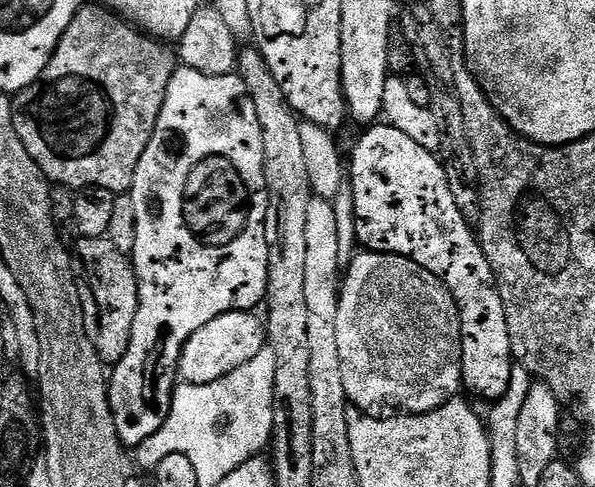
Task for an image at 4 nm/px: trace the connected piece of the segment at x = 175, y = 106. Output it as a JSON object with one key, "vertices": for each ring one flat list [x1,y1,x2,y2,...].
{"vertices":[[185,66,175,68,172,82,168,82,168,90,164,98,164,106,160,110,160,118,156,122,156,130,144,150,144,158,140,158,140,166,136,166,134,181,128,195,132,198,132,210,136,210,136,246,132,263,138,279,138,309,136,322,132,322,132,342,128,342,128,354,118,364,113,365,112,375,108,380,110,389,110,409,116,422,116,434,120,438,123,449,137,450,164,422,170,413,170,403,176,387,178,359,192,334,200,330,200,326,208,326,212,318,222,316,225,312,249,312,257,309,265,301,268,290,268,238,266,237,266,175,264,174,264,138,260,134,260,122,256,118,256,106,252,106,252,98,248,94,248,86,237,74,228,76,209,76]]}

